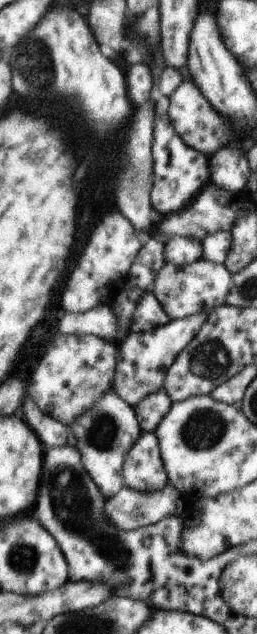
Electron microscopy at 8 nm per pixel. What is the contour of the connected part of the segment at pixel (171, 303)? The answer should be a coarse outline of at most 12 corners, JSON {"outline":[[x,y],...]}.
{"outline":[[202,259],[165,263],[152,294],[169,319],[226,305],[232,276]]}

